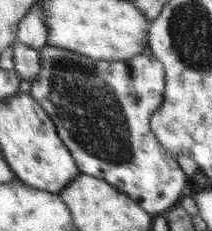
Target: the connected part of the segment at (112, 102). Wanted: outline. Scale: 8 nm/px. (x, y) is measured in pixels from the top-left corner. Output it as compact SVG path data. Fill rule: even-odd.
M50 45L43 46L39 53L41 54L41 70L37 77L31 81L32 88L30 94L38 101L38 104L48 113L48 116L55 124L58 136L62 139L64 146L68 148L70 154L82 174L95 176L100 180L105 180L120 192L128 195L132 200L136 201L148 214L161 214L168 208L172 208L180 204L184 197L182 192L186 188L187 176L184 171L180 169L177 158L168 155L165 148L157 141L150 130L150 119L152 113L163 103L164 89L165 89L165 70L163 64L152 54L151 49L147 46L143 52L136 55L134 58L128 60L93 60L80 54L79 52L53 47Z

